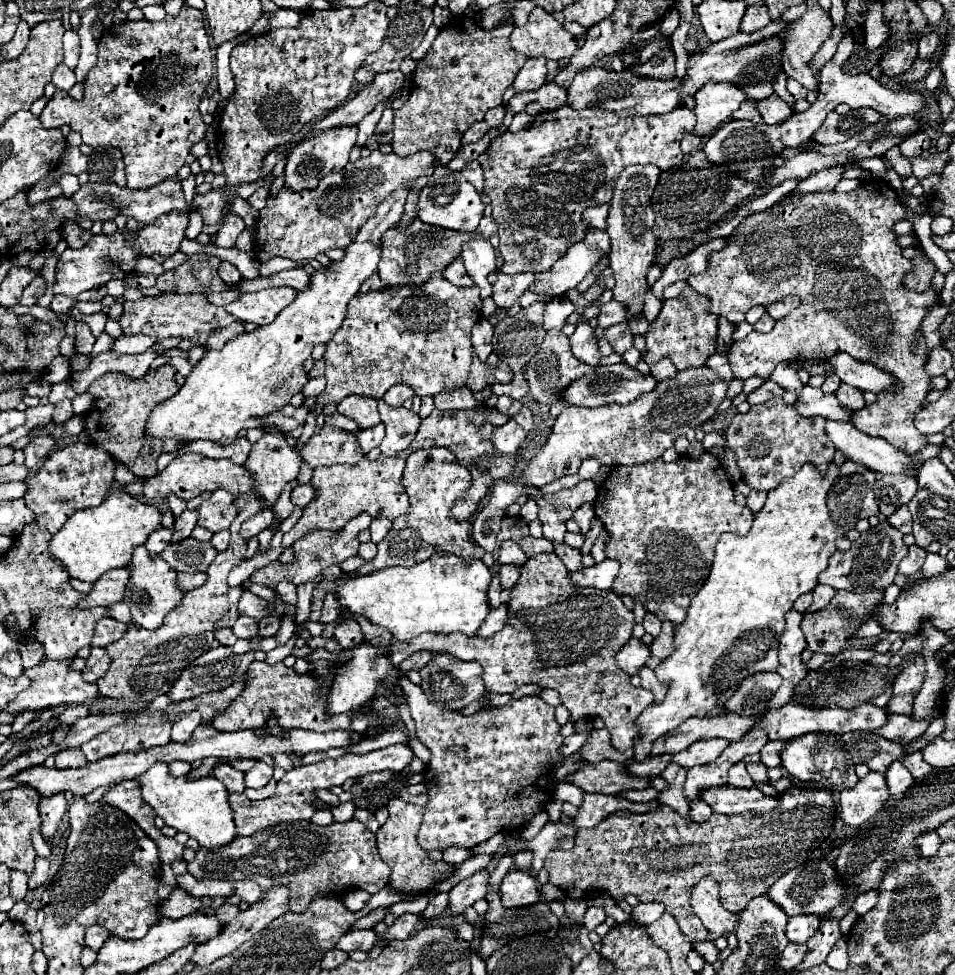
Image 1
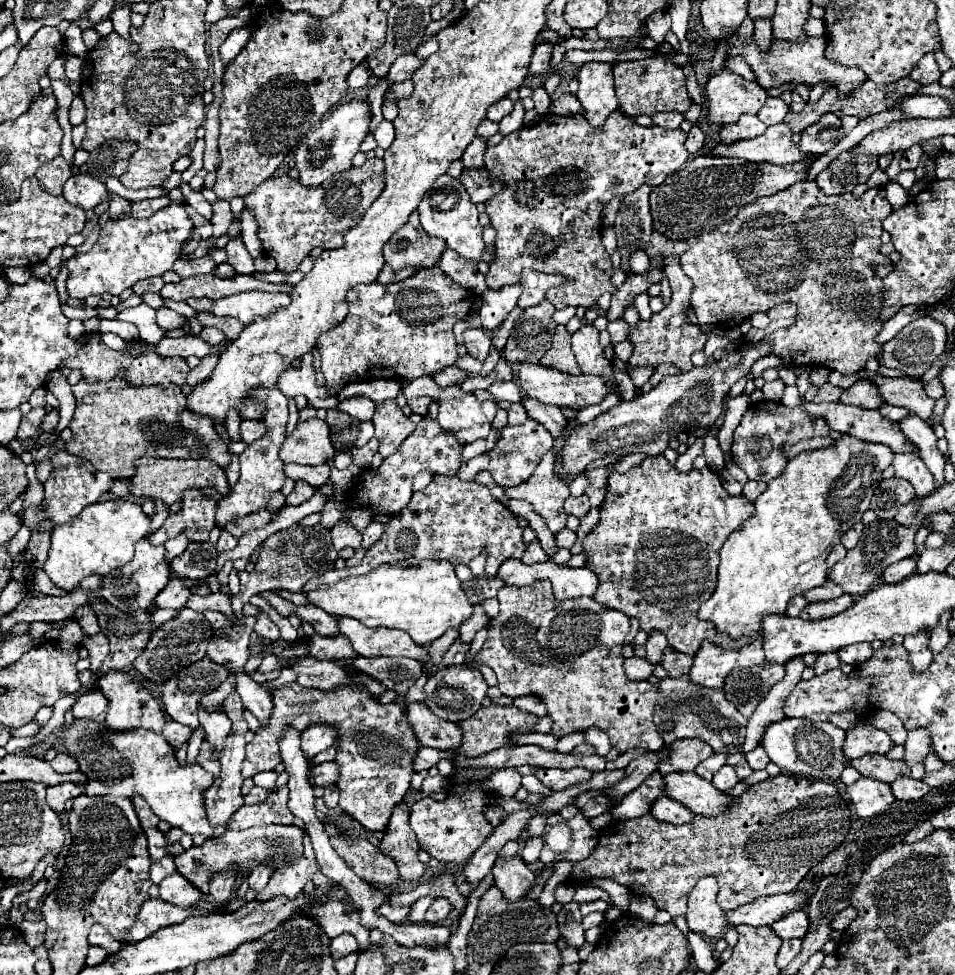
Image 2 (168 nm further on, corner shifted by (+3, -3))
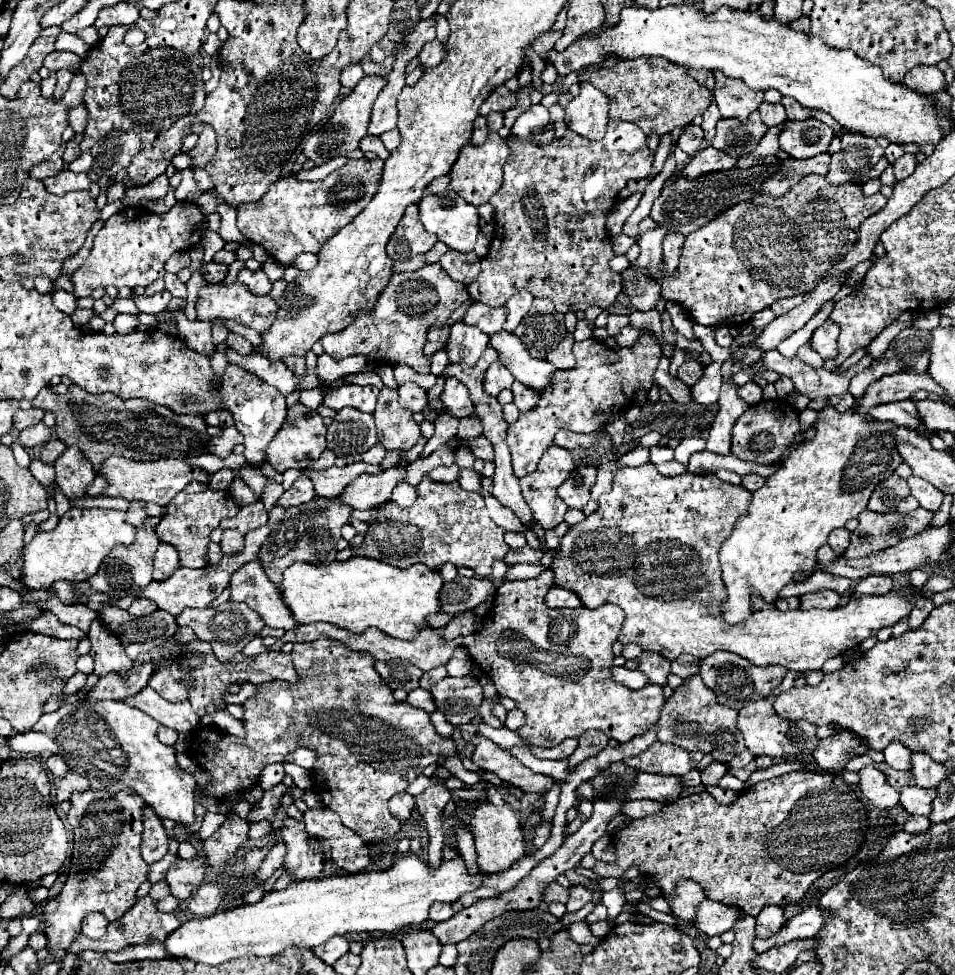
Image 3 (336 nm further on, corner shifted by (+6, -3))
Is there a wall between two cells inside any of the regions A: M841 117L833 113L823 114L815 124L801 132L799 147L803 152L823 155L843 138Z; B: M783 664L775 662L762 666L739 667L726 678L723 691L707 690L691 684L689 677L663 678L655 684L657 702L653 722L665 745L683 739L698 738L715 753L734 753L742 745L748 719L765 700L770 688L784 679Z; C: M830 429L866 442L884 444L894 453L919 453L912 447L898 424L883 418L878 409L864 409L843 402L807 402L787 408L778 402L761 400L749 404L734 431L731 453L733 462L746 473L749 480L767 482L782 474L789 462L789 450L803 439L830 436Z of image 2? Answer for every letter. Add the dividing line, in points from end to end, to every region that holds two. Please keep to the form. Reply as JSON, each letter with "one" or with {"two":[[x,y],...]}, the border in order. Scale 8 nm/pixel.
{"A":"one","B":{"two":[[723,691],[725,697],[747,719]]},"C":{"two":[[801,405],[810,415],[820,416],[831,428]]}}

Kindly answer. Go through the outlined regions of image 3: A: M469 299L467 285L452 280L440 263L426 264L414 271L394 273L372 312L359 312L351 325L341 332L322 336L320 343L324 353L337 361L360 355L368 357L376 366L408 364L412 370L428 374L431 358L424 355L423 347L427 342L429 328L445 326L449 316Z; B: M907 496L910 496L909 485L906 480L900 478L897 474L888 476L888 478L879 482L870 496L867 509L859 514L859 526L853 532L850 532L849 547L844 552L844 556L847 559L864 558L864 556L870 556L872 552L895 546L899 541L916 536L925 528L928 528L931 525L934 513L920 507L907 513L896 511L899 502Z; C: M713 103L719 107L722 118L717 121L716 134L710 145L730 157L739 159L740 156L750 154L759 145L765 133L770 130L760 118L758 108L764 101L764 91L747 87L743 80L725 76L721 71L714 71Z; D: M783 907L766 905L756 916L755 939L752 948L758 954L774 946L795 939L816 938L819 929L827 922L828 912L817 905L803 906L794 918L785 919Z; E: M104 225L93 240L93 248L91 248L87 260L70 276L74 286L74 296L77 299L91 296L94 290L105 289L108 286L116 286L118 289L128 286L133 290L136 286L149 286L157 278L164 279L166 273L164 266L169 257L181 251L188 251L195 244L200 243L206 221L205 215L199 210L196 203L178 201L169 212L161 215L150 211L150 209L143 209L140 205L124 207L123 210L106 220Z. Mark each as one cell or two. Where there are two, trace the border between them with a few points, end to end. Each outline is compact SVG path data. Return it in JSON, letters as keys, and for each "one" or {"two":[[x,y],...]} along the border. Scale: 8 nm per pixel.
{"A":"one","B":{"two":[[867,509],[877,512],[895,511]]},"C":{"two":[[757,111],[753,111],[743,120],[736,117],[722,117]]},"D":{"two":[[787,919],[772,934],[763,938],[755,937]]},"E":"one"}

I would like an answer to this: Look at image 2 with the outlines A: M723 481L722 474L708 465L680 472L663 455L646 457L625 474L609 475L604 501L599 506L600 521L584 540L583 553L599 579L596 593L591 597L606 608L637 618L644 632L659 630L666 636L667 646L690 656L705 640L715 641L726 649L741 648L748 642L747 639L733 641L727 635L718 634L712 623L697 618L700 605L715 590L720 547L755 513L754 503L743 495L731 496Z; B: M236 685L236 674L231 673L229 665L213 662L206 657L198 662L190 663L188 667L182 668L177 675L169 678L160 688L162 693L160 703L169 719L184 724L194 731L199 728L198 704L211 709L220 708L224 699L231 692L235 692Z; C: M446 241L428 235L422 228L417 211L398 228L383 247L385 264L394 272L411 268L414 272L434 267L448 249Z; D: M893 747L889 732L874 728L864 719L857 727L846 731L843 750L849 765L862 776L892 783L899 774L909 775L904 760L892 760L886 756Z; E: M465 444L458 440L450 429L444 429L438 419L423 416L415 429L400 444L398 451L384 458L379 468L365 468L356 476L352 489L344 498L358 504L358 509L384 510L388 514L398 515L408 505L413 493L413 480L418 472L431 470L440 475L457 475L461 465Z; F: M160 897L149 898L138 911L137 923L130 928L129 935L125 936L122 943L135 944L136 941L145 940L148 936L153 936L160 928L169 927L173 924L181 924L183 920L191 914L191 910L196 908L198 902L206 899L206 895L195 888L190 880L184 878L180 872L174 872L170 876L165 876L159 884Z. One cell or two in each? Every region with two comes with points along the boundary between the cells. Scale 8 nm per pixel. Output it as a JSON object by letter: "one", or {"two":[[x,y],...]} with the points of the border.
{"A":"one","B":{"two":[[230,672],[218,687],[207,693],[199,702]]},"C":"one","D":{"two":[[885,753],[864,753],[849,761]]},"E":"one","F":{"two":[[159,898],[175,904],[190,910]]}}

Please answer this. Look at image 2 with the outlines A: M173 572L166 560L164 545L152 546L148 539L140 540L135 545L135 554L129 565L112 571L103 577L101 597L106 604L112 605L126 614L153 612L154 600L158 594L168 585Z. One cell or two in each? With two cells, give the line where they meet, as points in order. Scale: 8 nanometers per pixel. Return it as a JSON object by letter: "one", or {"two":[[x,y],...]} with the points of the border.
{"A":"one"}

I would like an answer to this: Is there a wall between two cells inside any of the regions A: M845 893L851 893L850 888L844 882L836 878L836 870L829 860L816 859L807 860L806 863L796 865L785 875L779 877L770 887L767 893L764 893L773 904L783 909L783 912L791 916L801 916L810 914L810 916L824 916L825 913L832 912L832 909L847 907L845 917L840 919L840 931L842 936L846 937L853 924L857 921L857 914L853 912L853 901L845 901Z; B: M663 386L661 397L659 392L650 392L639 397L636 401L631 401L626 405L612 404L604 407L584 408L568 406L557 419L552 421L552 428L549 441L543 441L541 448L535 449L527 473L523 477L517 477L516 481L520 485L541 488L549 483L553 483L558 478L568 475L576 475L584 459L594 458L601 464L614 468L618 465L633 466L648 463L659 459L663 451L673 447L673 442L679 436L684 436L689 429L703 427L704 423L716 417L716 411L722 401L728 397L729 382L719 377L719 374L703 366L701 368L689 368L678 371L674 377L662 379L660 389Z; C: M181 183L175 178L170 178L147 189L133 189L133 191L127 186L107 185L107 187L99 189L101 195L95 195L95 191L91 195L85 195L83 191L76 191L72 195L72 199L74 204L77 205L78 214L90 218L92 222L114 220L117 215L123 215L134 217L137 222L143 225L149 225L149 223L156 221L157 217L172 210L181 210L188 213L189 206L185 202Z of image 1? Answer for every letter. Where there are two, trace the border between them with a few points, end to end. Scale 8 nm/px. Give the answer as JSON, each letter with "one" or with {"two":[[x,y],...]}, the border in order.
{"A":"one","B":"one","C":"one"}

